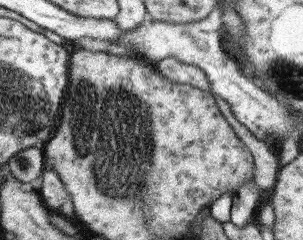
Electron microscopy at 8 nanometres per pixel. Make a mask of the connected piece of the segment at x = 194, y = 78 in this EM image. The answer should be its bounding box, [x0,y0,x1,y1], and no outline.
[152,57,225,104]

